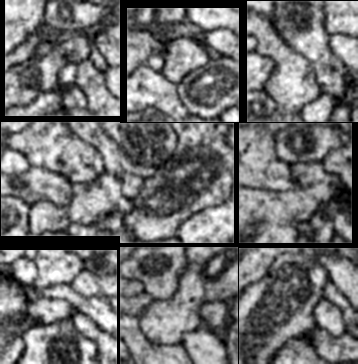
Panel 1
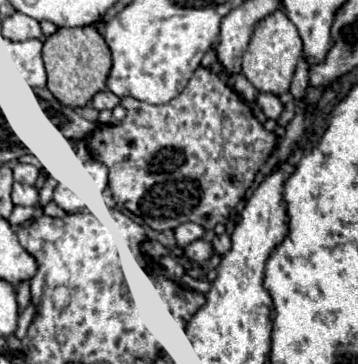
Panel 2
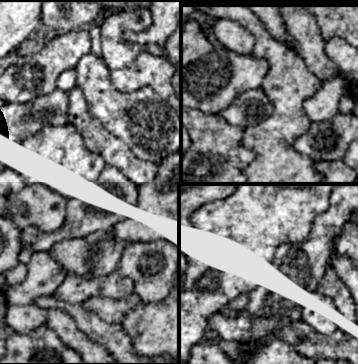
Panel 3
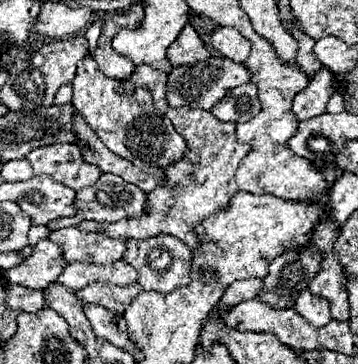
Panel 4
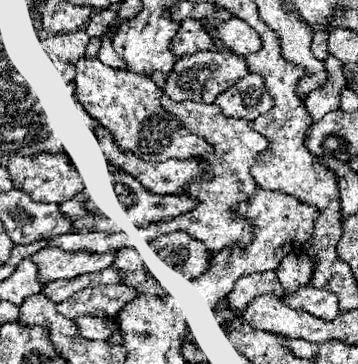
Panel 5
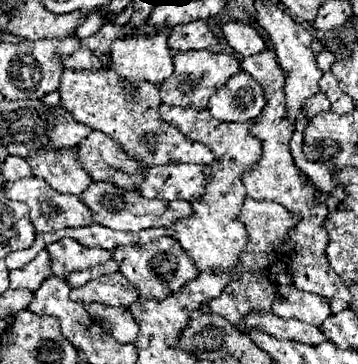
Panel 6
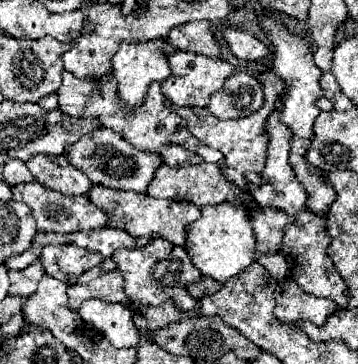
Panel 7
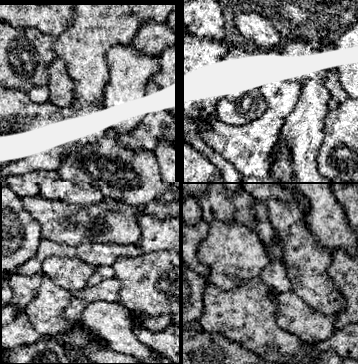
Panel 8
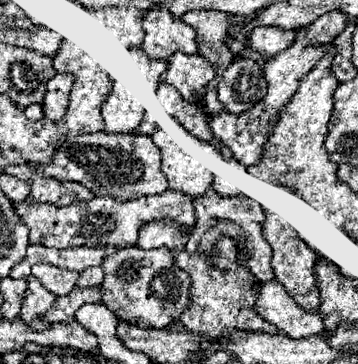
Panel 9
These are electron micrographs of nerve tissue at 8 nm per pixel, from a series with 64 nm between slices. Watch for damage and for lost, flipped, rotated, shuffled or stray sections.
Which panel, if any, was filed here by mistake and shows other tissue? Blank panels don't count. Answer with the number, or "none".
2

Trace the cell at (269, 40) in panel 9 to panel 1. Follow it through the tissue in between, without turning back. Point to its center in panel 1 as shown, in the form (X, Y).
(225, 42)

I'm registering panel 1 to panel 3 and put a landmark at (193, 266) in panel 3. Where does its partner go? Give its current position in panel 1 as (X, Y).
(196, 258)

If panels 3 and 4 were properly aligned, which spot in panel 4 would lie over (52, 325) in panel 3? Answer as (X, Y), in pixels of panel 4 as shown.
(62, 310)

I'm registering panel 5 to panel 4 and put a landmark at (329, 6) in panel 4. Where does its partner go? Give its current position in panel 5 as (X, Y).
(342, 0)

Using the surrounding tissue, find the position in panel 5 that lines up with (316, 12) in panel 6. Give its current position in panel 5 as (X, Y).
(319, 10)

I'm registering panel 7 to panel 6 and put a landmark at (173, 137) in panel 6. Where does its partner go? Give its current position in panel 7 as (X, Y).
(175, 132)

